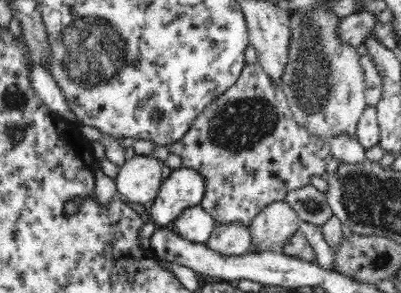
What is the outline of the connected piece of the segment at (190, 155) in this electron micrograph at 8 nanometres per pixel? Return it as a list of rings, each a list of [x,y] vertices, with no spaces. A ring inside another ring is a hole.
[[[259,62],[246,64],[237,82],[212,100],[185,136],[168,147],[169,152],[181,157],[183,167],[192,168],[204,176],[206,185],[200,205],[215,222],[243,223],[245,226],[249,226],[268,204],[283,201],[289,190],[311,184],[313,176],[324,177],[327,157],[332,154],[330,139],[313,136],[297,124],[284,90],[267,75]]]

